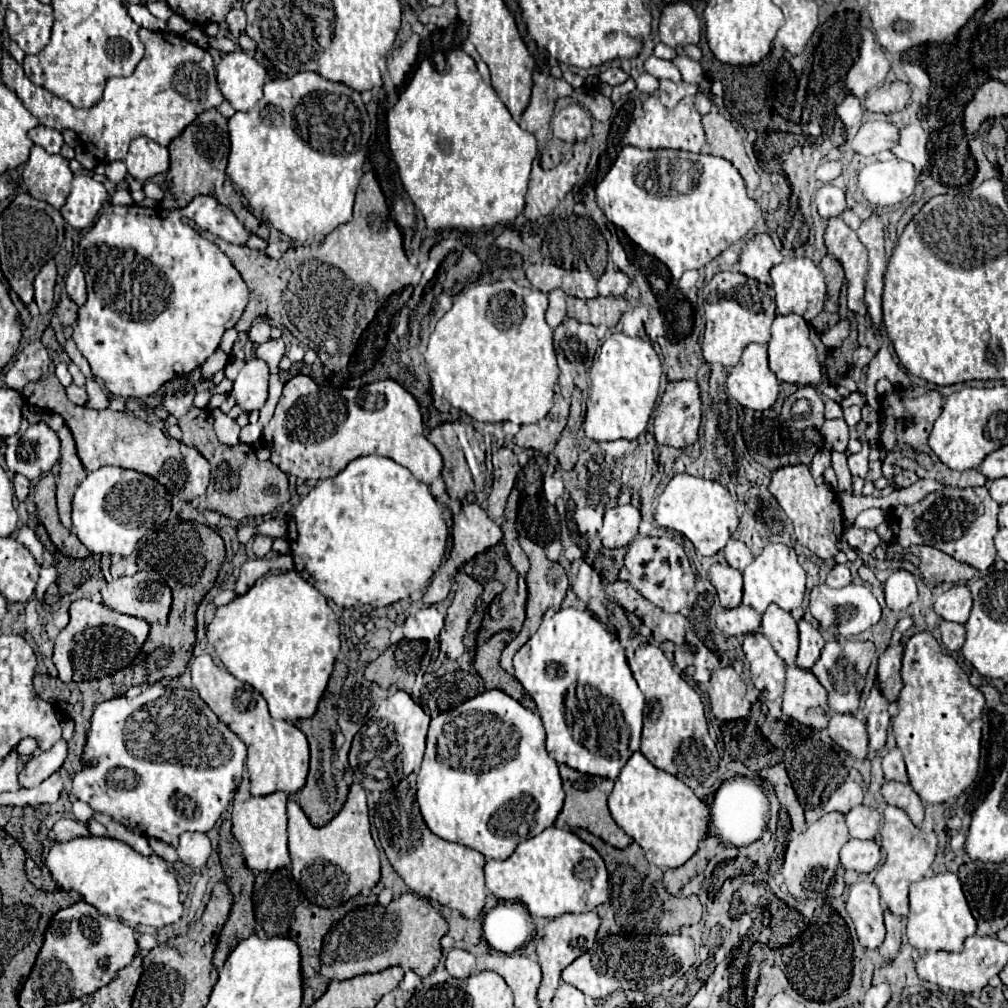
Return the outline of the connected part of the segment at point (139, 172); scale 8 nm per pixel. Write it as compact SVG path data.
M136 138L130 144L126 156L126 168L136 180L148 180L160 172L166 172L168 162L168 148L156 144L150 138Z

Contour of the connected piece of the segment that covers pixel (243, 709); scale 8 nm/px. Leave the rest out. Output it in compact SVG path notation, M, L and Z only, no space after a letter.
M200 654L192 660L192 684L200 698L210 706L210 710L246 744L250 770L252 796L266 796L272 792L298 792L306 784L308 774L308 740L306 736L286 720L274 720L268 714L268 704L260 692L250 684L234 678L226 668L218 668L208 654Z

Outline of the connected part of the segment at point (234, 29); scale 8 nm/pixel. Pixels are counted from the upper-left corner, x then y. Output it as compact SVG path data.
M236 6L232 8L228 14L226 14L226 28L228 28L228 34L232 38L240 38L240 34L244 34L244 28L246 28L246 12Z

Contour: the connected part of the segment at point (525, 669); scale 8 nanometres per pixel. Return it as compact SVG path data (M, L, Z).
M576 608L558 610L552 618L544 618L538 632L516 652L514 676L536 702L548 736L548 754L558 764L566 764L578 772L616 780L630 758L628 744L586 744L586 716L594 720L600 714L606 714L606 718L608 714L616 714L616 718L622 718L622 724L616 720L618 728L612 730L624 730L630 740L624 712L638 710L622 710L622 704L632 704L632 708L642 704L644 710L644 694L632 678L618 638L588 612Z

